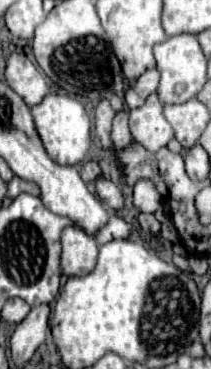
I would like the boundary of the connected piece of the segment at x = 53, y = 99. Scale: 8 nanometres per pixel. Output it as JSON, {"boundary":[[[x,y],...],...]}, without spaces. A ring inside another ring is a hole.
{"boundary":[[[47,94],[37,106],[31,108],[35,128],[41,136],[41,142],[51,160],[57,164],[77,166],[83,162],[89,146],[91,146],[91,120],[81,102],[61,94]]]}

